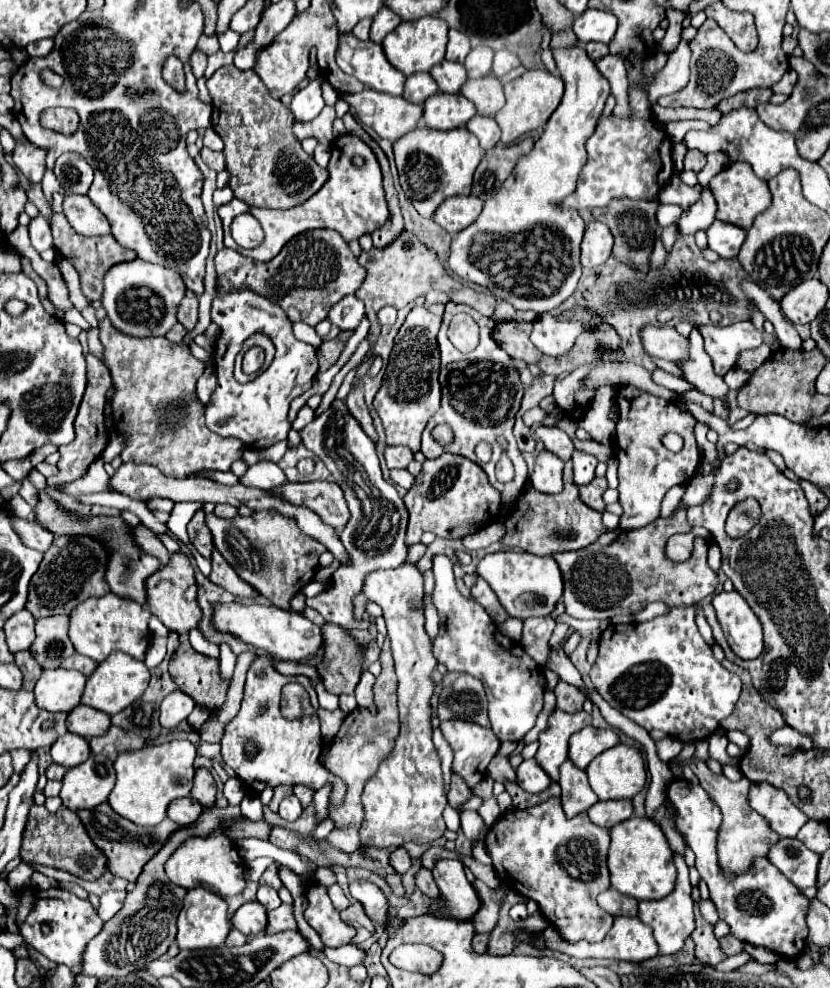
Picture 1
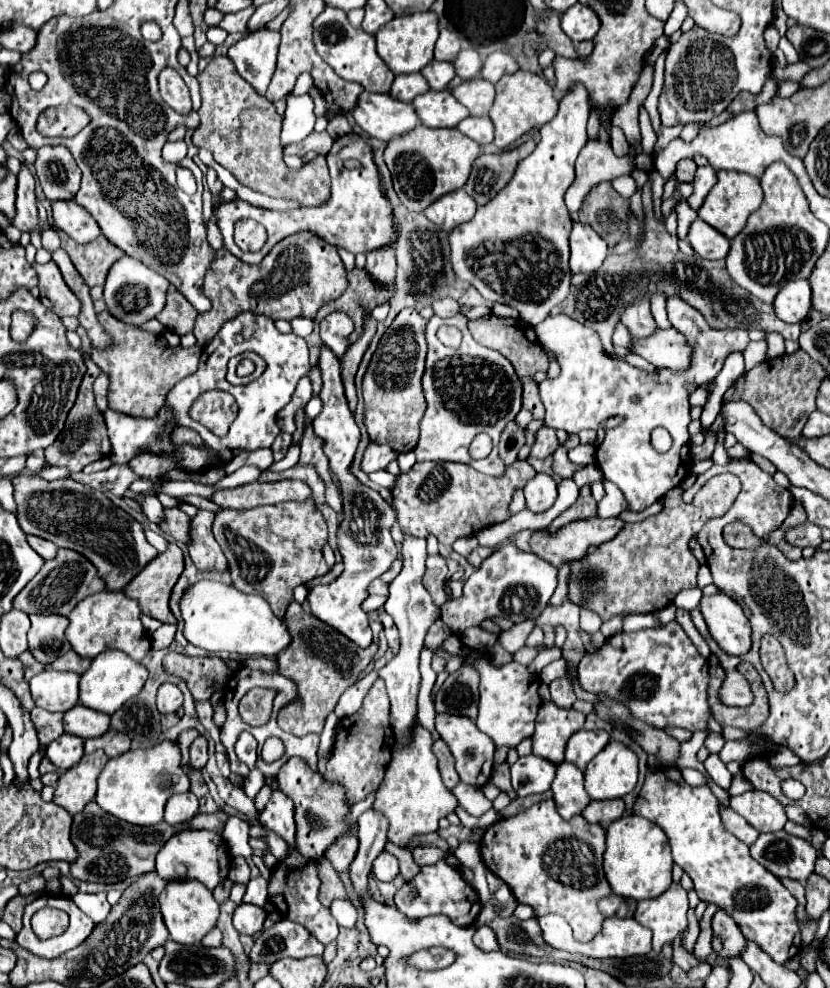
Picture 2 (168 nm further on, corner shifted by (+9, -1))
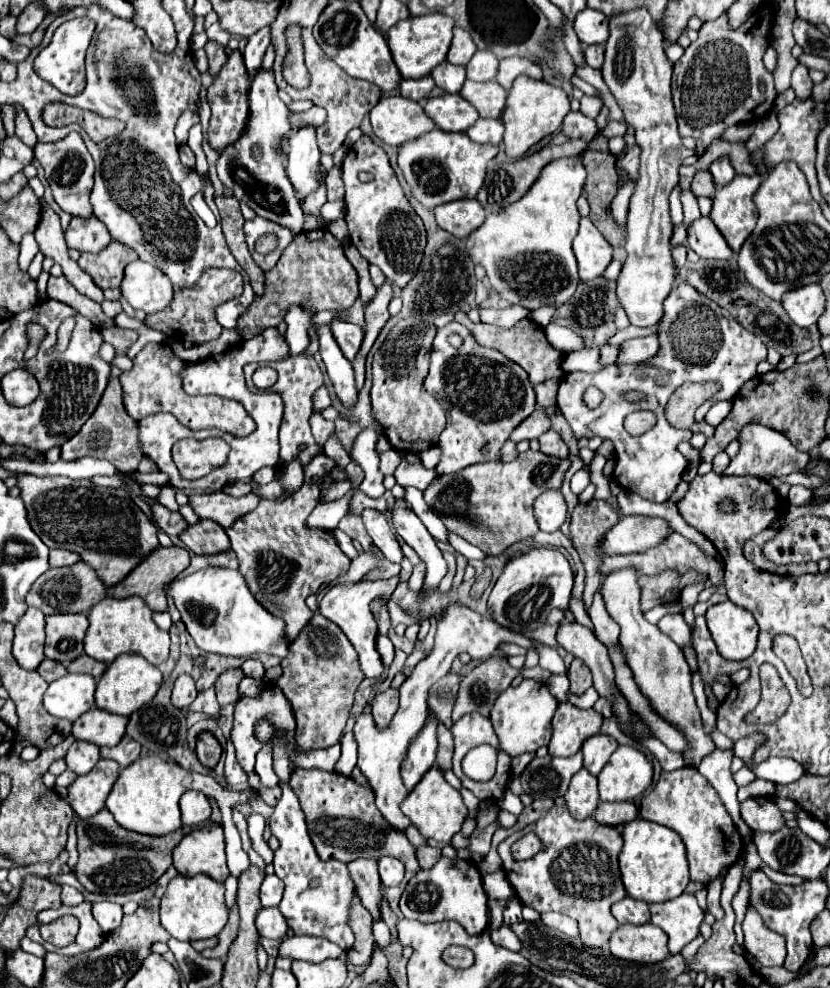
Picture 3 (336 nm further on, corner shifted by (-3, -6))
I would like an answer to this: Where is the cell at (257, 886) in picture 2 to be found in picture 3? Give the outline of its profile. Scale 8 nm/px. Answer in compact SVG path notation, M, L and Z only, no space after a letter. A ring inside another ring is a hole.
M275 874L265 876L265 880L261 884L261 904L277 906L281 902L281 896L283 896L283 882Z

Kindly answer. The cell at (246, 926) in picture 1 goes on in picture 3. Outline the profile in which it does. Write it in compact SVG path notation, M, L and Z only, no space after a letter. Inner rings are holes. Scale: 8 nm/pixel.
M261 908L261 910L257 912L255 926L257 926L259 936L263 936L263 938L273 938L273 940L285 938L287 928L289 928L287 922L285 922L285 918L281 916L281 912L279 912L277 908Z

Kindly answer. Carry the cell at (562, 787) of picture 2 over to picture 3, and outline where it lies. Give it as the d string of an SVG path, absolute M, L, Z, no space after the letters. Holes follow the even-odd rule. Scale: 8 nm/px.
M581 768L569 784L569 790L565 792L565 802L575 820L591 818L599 806L599 794L597 794L597 778L589 774L585 768Z

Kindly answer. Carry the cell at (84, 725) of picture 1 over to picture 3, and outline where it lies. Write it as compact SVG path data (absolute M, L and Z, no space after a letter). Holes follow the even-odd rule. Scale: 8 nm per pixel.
M91 708L89 712L85 712L81 718L73 722L71 734L77 740L91 742L99 747L113 747L125 734L125 726L127 726L125 716L117 716L99 708Z

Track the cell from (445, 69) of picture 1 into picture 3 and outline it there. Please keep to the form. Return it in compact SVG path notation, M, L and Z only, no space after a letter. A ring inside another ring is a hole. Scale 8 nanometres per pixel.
M443 62L437 68L433 68L431 76L439 88L453 94L453 92L459 92L465 82L465 68L457 68L455 64Z

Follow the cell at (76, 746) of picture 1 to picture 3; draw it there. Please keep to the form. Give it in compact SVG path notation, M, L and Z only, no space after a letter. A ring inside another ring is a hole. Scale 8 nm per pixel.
M75 740L65 756L67 768L73 770L77 776L87 774L97 764L97 760L99 760L99 746L81 740Z

